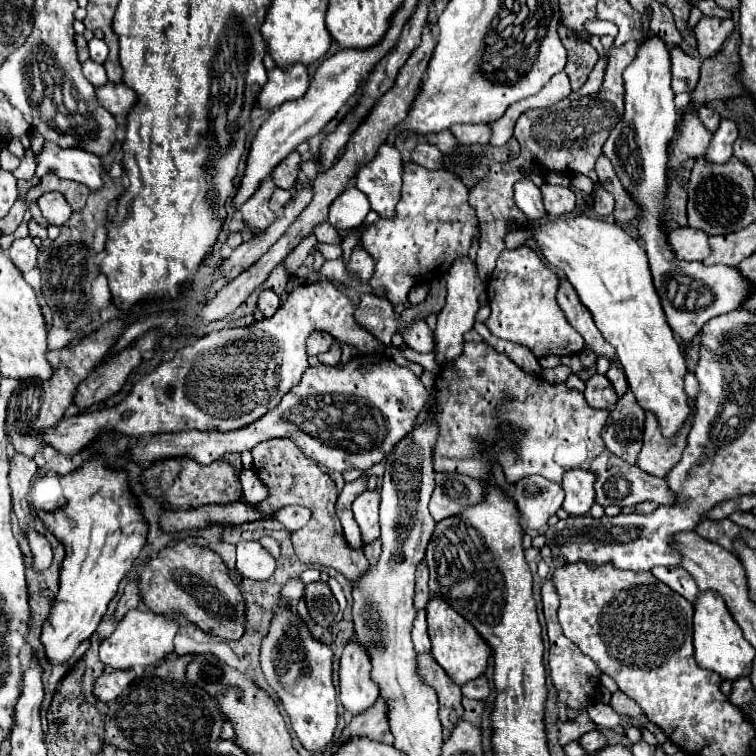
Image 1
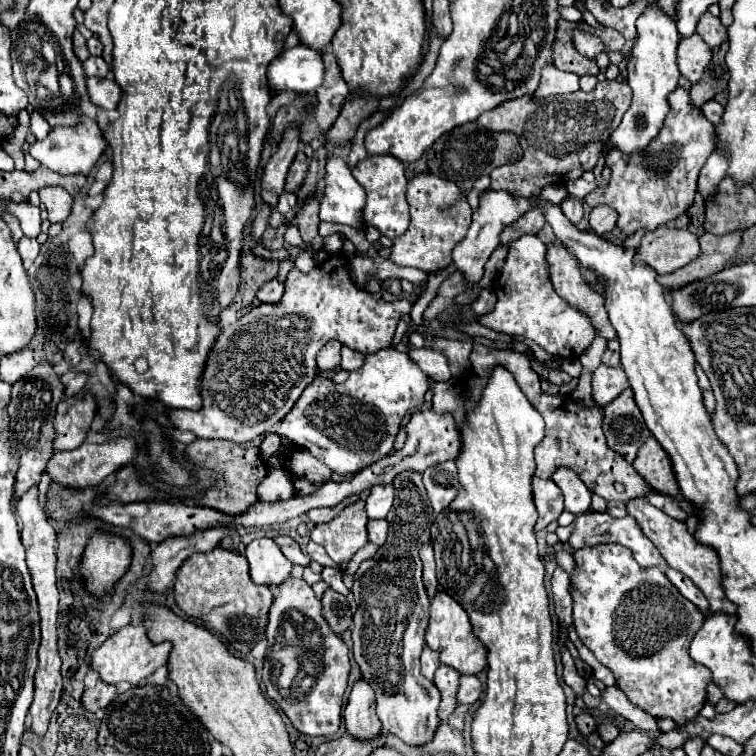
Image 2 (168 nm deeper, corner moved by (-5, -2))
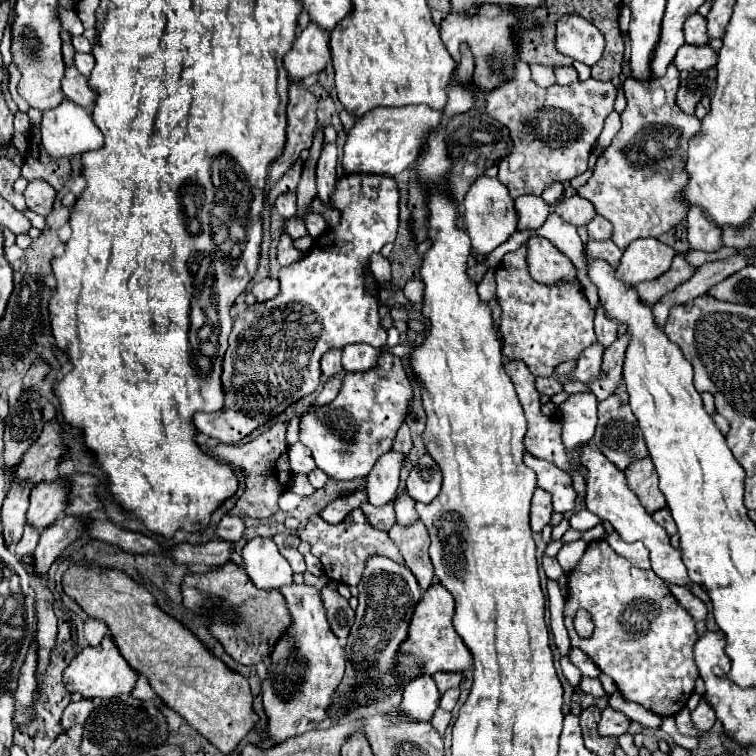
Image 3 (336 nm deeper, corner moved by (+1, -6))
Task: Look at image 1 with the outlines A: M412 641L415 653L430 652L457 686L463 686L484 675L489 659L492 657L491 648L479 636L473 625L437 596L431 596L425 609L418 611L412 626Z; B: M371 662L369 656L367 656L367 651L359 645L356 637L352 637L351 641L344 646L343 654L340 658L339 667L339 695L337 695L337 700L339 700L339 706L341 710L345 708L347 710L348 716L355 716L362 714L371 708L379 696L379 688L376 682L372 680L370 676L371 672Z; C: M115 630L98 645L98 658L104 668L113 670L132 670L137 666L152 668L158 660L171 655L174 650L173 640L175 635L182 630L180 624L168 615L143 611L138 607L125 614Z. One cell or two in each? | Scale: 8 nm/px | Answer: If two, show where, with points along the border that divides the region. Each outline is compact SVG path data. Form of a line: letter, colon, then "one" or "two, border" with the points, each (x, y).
A: two, border (424, 609), (427, 634), (431, 645), (430, 651)
B: one
C: one

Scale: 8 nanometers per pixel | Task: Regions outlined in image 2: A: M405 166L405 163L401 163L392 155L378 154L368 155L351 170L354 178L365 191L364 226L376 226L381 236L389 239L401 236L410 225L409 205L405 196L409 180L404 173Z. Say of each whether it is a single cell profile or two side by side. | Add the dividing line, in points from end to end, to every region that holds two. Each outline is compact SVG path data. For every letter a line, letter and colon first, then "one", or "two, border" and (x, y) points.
A: one

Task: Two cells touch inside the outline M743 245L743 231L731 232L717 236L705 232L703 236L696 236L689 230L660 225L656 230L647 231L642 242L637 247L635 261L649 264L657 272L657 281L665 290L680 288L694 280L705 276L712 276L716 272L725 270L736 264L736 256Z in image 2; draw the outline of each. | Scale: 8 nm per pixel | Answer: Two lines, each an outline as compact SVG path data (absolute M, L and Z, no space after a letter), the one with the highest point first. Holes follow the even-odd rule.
M660 225L647 231L637 247L635 261L649 264L657 275L668 275L700 256L699 237L689 230Z
M743 231L717 236L705 232L699 236L700 256L692 263L668 275L657 275L657 281L665 290L680 288L694 280L712 276L736 264L736 256L743 245Z

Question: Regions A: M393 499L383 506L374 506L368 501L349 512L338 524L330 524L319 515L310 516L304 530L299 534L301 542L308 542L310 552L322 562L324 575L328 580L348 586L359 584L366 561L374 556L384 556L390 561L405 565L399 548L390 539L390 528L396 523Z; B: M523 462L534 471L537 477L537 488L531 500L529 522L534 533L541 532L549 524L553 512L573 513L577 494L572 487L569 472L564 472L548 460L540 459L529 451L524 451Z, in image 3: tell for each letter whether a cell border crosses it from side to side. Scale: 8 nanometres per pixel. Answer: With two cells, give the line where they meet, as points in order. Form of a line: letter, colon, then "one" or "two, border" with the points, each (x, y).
A: two, border (361, 508), (371, 523), (388, 531)
B: two, border (537, 487), (545, 489), (550, 494), (553, 511)

